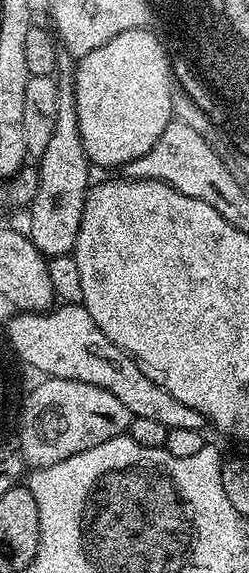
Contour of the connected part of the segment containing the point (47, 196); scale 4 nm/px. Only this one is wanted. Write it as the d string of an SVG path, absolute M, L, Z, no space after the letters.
M69 53L58 56L56 81L56 125L52 137L48 139L48 148L44 148L41 158L36 162L38 188L34 197L29 199L30 230L28 237L32 244L47 259L73 251L76 236L80 232L80 220L84 212L87 193L92 185L90 170L92 163L86 157L84 144L80 140L80 120L76 116L76 96L74 95L74 72L76 62Z

